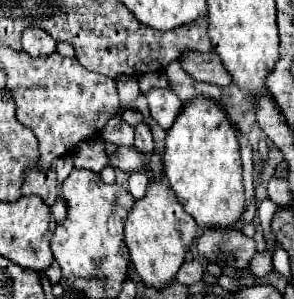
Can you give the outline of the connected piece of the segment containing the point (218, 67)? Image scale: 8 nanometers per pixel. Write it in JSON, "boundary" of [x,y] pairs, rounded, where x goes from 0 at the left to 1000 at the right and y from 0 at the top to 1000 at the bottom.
{"boundary":[[[718,164],[711,177],[684,171],[629,171],[612,194],[619,227],[656,264],[724,284],[779,284],[786,251],[765,237],[745,184]]]}

